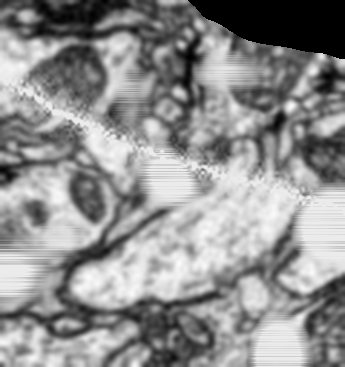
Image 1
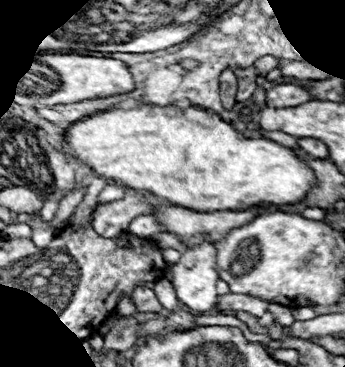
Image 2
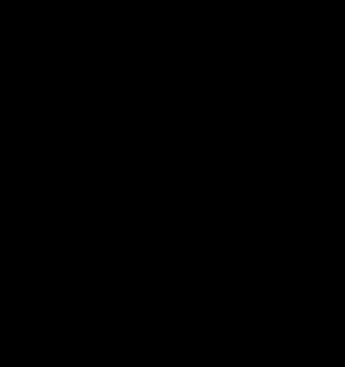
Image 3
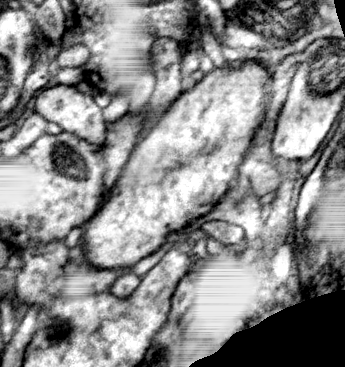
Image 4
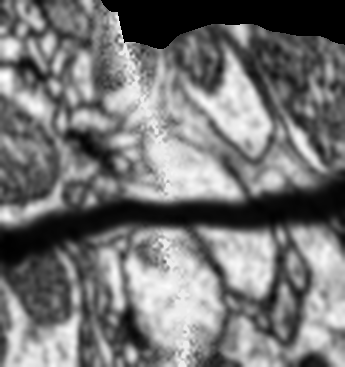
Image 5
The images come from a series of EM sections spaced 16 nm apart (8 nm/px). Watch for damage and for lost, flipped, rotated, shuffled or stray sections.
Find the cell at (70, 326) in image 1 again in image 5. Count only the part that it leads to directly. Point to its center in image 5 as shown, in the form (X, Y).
(295, 271)

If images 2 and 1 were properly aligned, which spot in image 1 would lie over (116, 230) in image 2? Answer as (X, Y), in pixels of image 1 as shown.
(233, 150)

